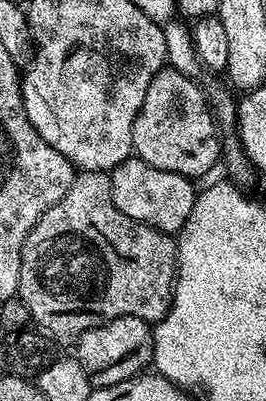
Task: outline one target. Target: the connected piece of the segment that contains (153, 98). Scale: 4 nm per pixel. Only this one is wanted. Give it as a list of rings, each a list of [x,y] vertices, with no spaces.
[[[163,68],[156,72],[156,76],[152,76],[152,84],[148,84],[148,92],[144,92],[144,104],[132,128],[133,153],[137,157],[143,158],[148,164],[164,172],[176,172],[191,180],[204,177],[217,162],[220,162],[220,138],[218,142],[219,127],[216,125],[216,114],[198,85],[195,79],[184,76],[173,68]]]

